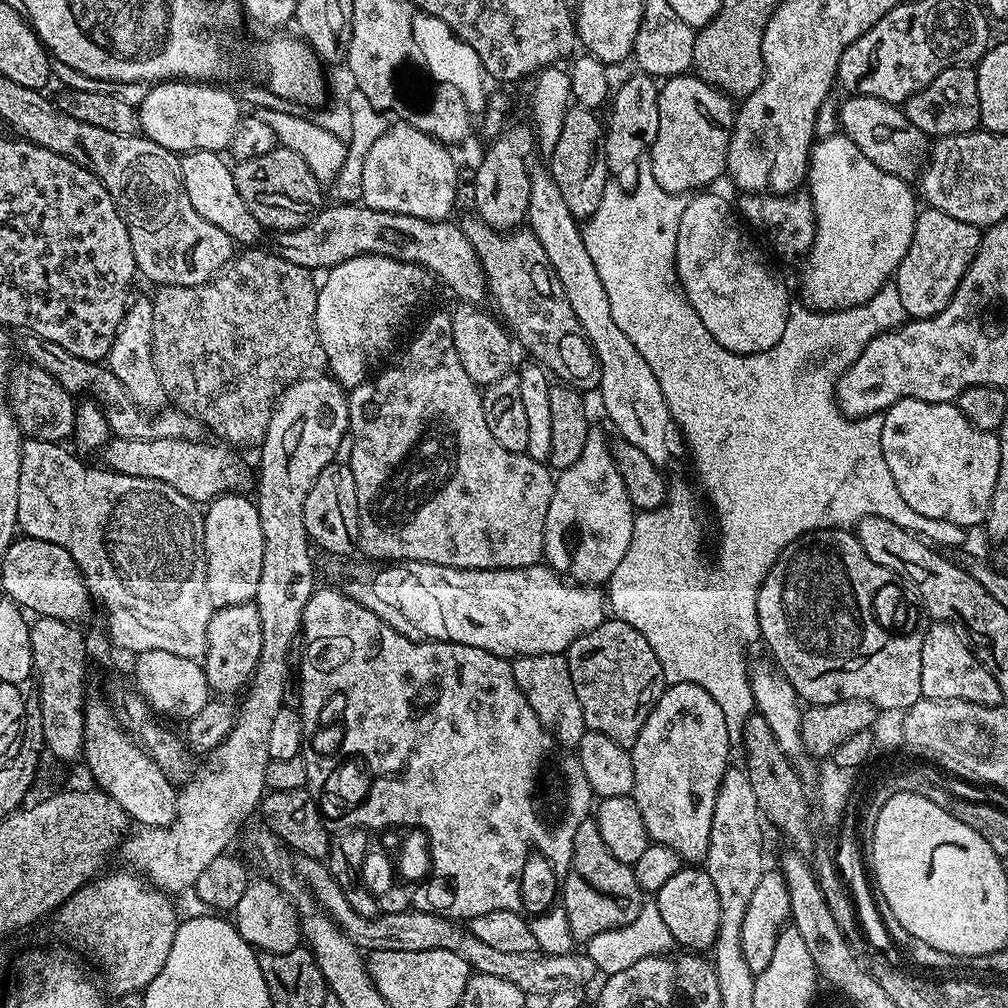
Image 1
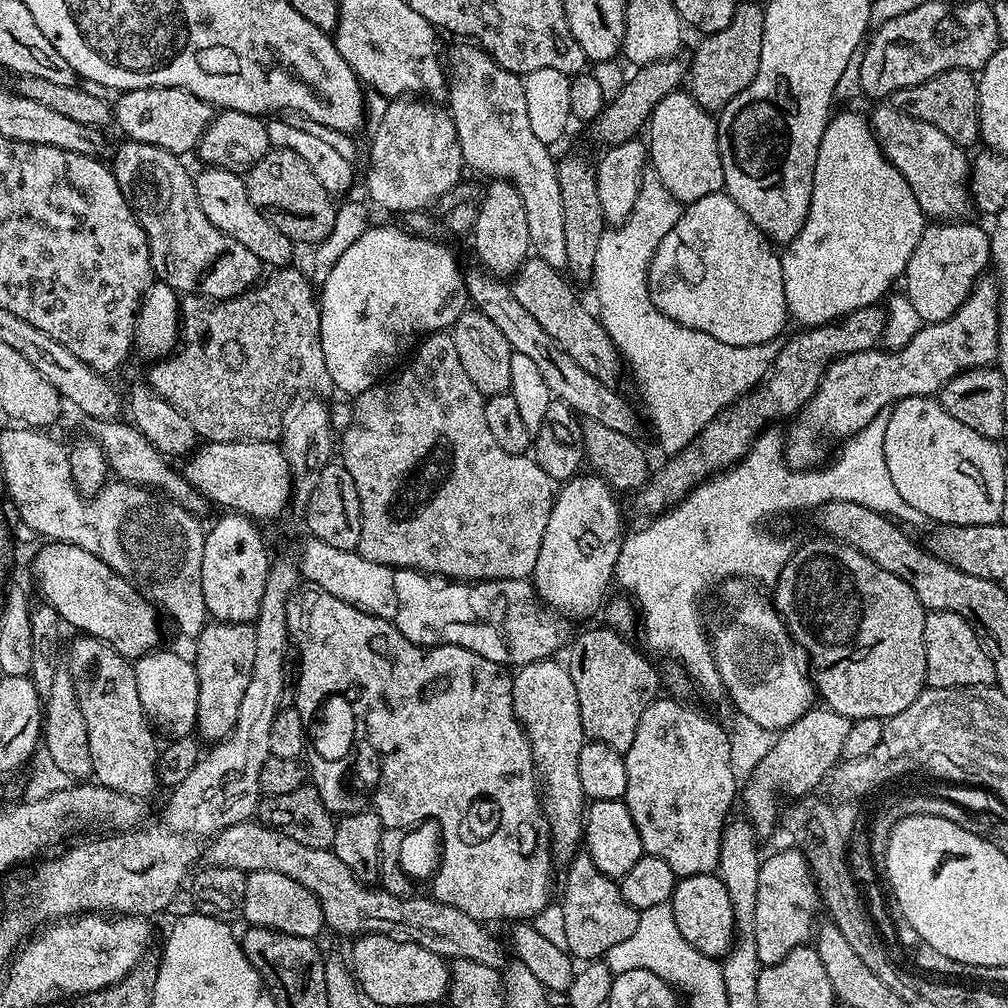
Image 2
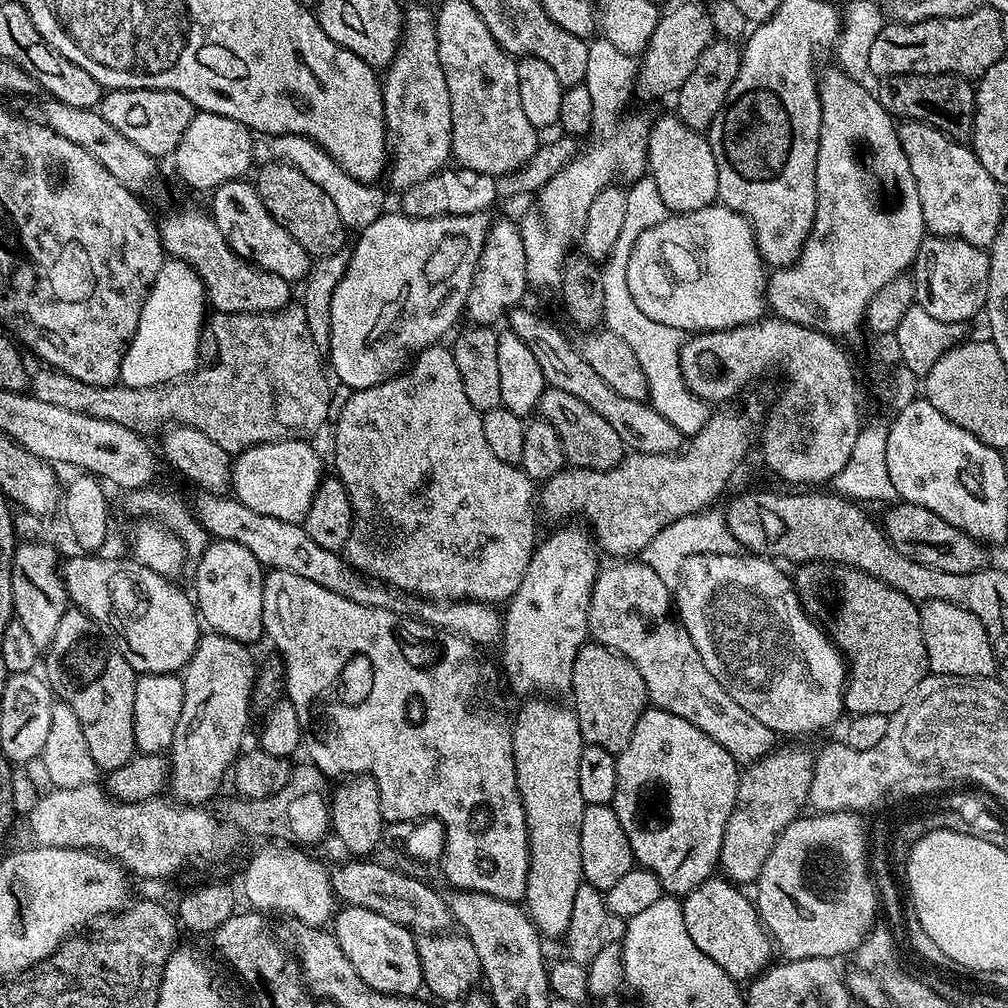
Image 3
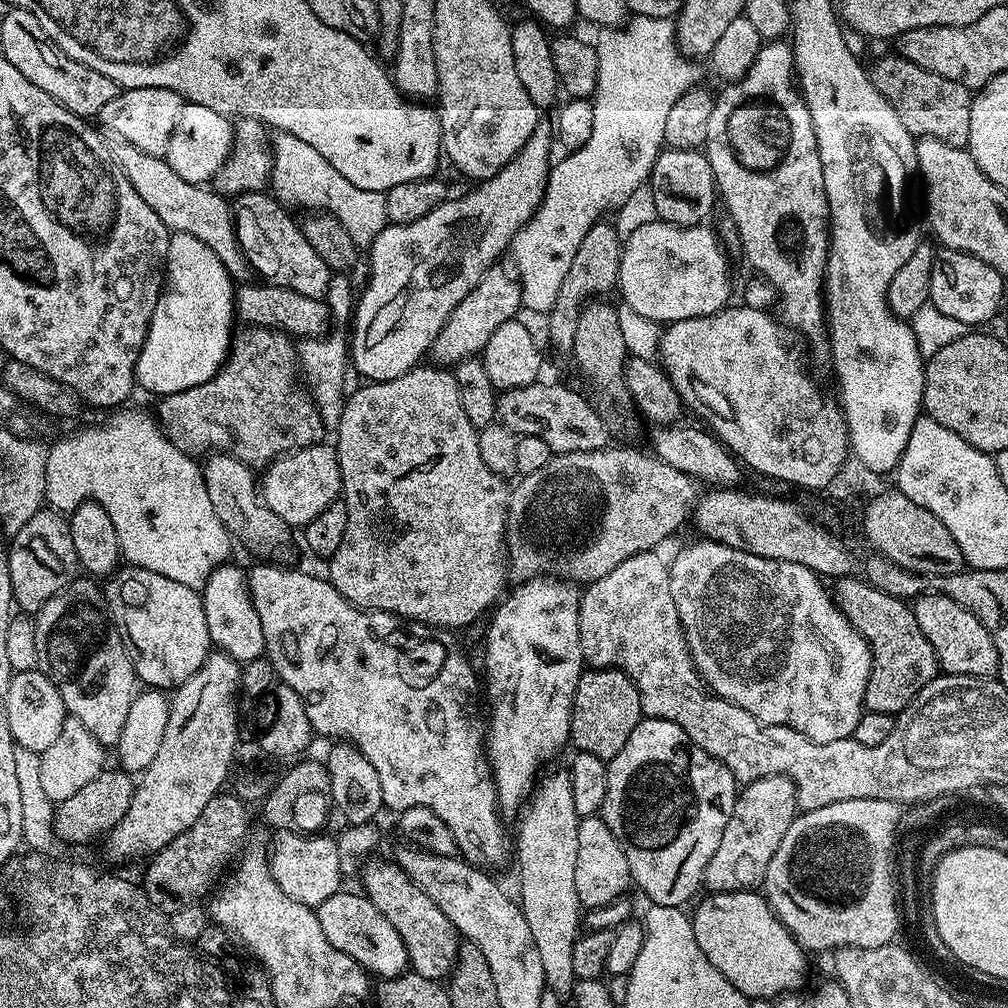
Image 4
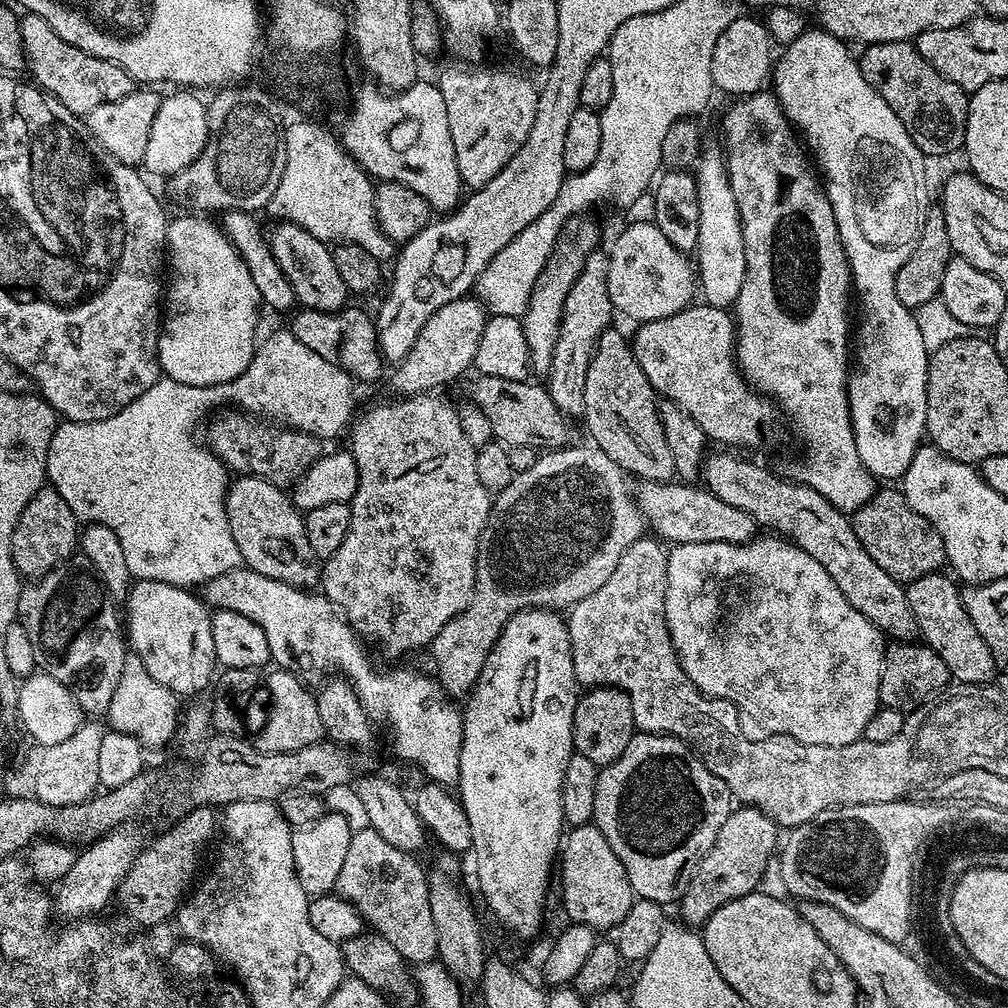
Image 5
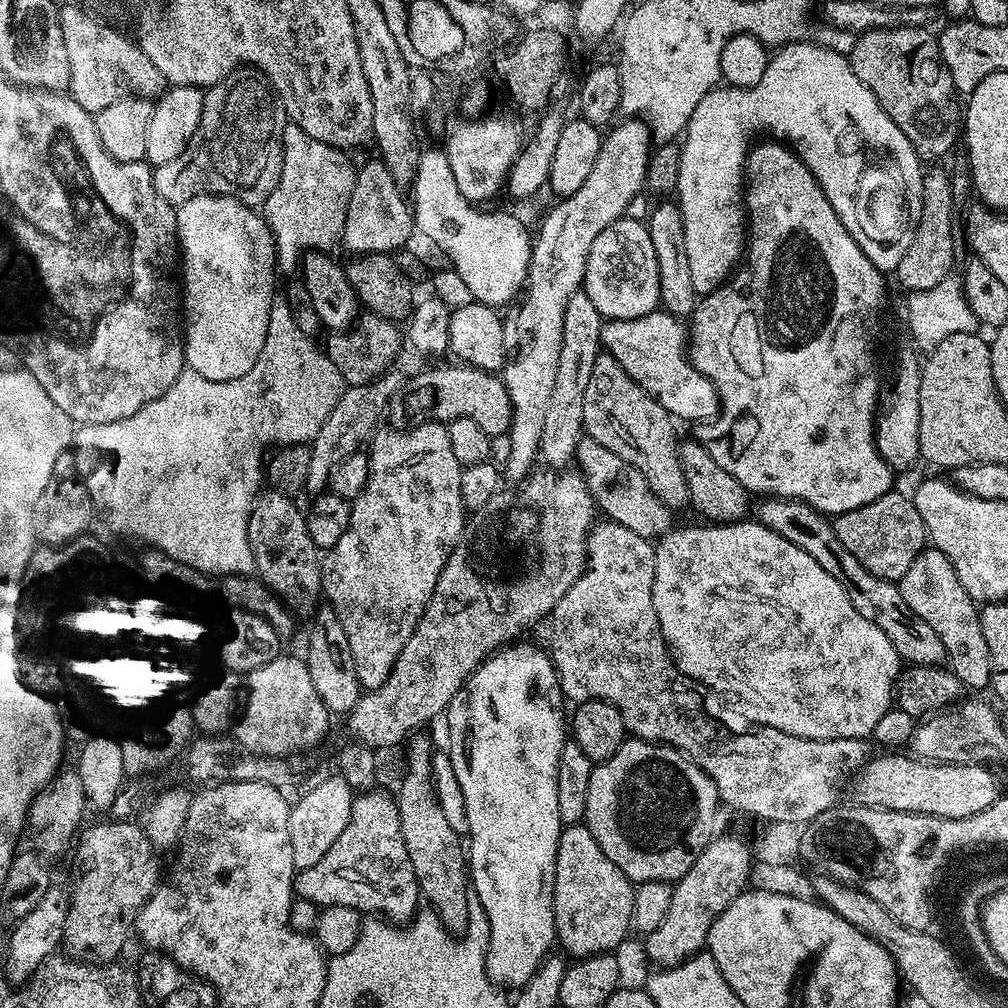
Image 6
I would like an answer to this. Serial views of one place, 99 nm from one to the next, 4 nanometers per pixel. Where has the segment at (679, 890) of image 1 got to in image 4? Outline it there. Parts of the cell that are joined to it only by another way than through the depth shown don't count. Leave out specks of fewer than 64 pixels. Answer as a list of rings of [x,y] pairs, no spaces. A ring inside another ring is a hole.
[[[749,890],[746,892],[714,892],[714,893],[705,895],[705,897],[706,897],[705,900],[702,901],[701,904],[698,905],[696,909],[694,910],[691,909],[690,915],[692,918],[692,929],[694,930],[694,938],[698,938],[698,946],[701,948],[702,954],[706,954],[706,958],[710,958],[710,966],[714,966],[714,970],[718,970],[718,974],[722,974],[722,978],[726,978],[727,980],[729,980],[729,982],[733,984],[734,987],[738,989],[738,991],[740,991],[741,994],[743,994],[743,996],[747,996],[751,998],[752,1000],[767,1000],[774,996],[792,994],[792,993],[795,993],[797,990],[803,989],[800,987],[803,986],[804,975],[806,975],[808,972],[809,957],[806,955],[803,946],[801,946],[801,944],[799,944],[799,942],[796,941],[795,938],[790,934],[790,930],[786,930],[786,926],[782,926],[782,922],[778,919],[778,917],[774,915],[774,913],[772,913],[772,908],[770,907],[770,905],[768,905],[768,901],[764,899],[763,895],[761,895],[759,891]]]

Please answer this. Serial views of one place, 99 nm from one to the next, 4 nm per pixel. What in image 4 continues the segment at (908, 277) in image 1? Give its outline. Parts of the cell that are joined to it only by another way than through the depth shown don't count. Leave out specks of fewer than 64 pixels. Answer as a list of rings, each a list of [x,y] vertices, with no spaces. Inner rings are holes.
[[[940,248],[930,270],[931,307],[937,308],[946,318],[958,322],[961,326],[984,326],[987,320],[996,316],[1000,302],[1004,298],[1005,277],[994,266],[982,262],[965,252]]]

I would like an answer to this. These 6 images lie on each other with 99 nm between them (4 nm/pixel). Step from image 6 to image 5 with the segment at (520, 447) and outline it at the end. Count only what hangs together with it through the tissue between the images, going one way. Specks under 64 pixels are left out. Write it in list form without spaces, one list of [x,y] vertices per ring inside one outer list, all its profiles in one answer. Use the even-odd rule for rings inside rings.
[[[573,218],[568,221],[561,237],[556,242],[556,248],[552,256],[546,262],[534,290],[530,294],[528,309],[525,310],[522,323],[526,334],[526,346],[530,350],[530,368],[537,377],[547,377],[550,370],[550,362],[554,358],[554,342],[558,338],[560,319],[562,318],[562,306],[566,302],[566,294],[570,294],[570,286],[578,278],[586,258],[591,252],[597,251],[600,240],[600,232],[596,224],[588,218]]]

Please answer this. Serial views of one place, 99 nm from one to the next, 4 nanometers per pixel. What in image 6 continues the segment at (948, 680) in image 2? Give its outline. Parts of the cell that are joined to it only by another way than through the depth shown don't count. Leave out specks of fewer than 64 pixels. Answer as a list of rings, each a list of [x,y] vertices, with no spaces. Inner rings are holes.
[[[925,546],[898,582],[898,587],[906,606],[910,606],[910,610],[914,610],[914,614],[938,634],[946,653],[947,667],[964,683],[965,689],[987,689],[992,683],[992,663],[986,638],[982,635],[980,608],[970,594],[966,594],[962,582],[958,582],[950,558],[934,546]]]

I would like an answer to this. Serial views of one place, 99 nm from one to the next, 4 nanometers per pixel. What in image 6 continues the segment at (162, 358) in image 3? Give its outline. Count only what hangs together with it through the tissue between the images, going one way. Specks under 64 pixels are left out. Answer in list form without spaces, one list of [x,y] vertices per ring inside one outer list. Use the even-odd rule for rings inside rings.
[[[195,196],[190,198],[190,202],[179,205],[175,209],[176,212],[176,236],[180,239],[180,256],[184,259],[184,344],[182,343],[182,360],[186,365],[187,371],[197,372],[202,378],[213,380],[214,382],[226,382],[230,378],[242,378],[242,374],[246,374],[250,370],[250,366],[254,366],[254,362],[258,362],[258,354],[262,354],[262,342],[266,342],[266,330],[270,322],[270,310],[274,307],[274,295],[272,291],[276,288],[276,276],[278,277],[278,261],[276,259],[276,241],[272,238],[272,232],[268,228],[268,223],[264,220],[263,215],[259,211],[253,210],[247,204],[240,204],[237,200],[231,200],[228,196]]]

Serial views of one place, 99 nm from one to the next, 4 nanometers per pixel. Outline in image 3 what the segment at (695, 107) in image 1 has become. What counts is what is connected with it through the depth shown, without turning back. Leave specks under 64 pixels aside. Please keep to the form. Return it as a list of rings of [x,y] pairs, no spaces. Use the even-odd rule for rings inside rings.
[[[675,114],[660,116],[651,121],[648,130],[647,171],[658,185],[662,202],[666,202],[669,213],[679,214],[702,210],[708,204],[717,203],[718,162],[707,135],[695,132]]]

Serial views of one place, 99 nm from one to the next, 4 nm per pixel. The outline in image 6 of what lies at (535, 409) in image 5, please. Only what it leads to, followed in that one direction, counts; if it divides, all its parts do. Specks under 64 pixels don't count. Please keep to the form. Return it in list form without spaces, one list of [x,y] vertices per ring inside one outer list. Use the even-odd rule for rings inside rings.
[[[454,362],[446,368],[434,368],[416,377],[407,385],[403,393],[404,412],[412,422],[434,422],[439,419],[438,412],[459,412],[466,418],[474,418],[482,430],[493,438],[507,433],[512,426],[512,399],[508,387],[497,373],[484,372],[470,364]]]

